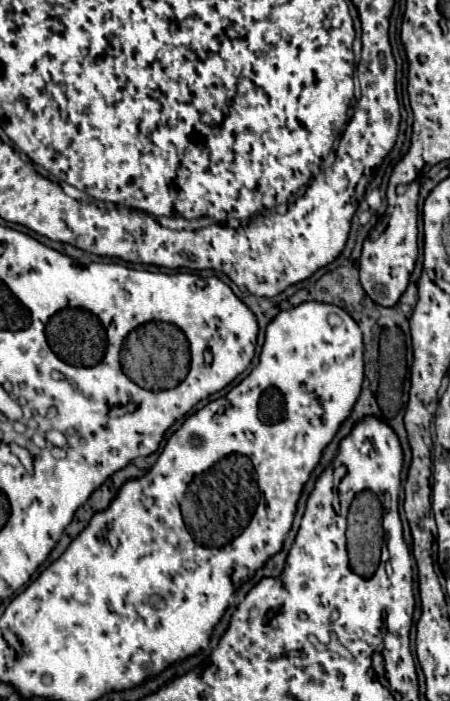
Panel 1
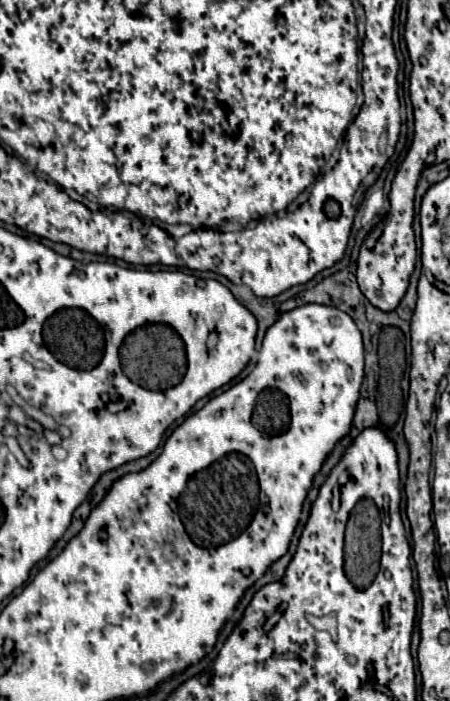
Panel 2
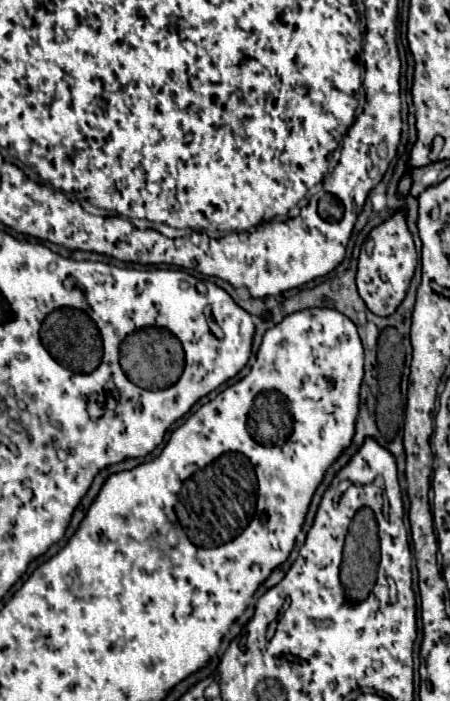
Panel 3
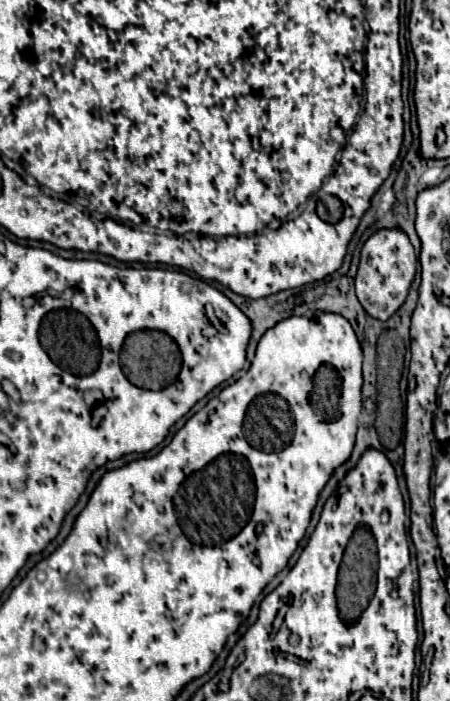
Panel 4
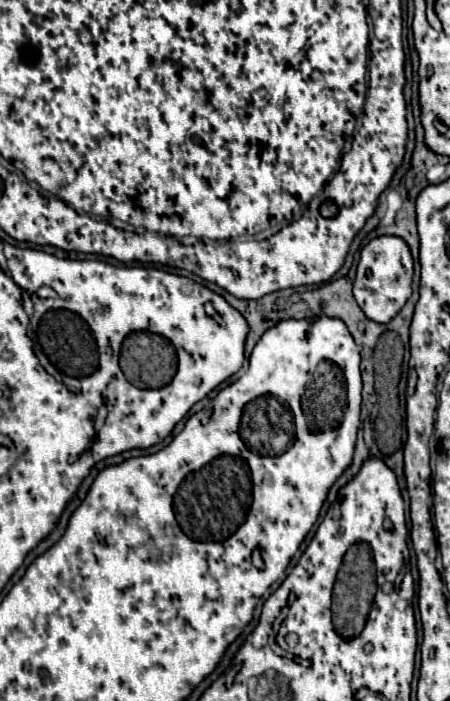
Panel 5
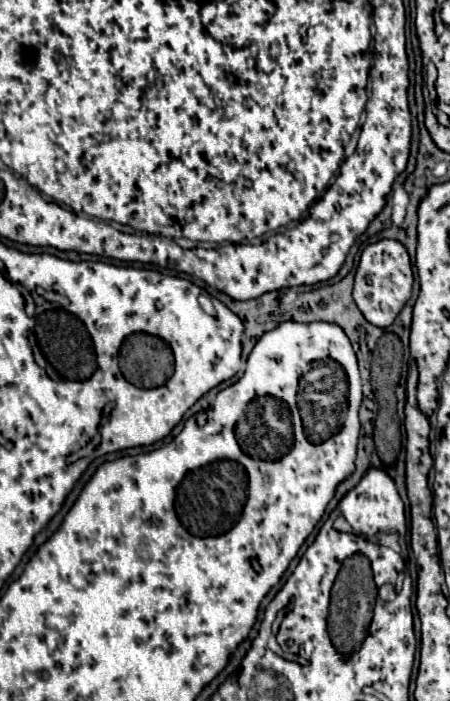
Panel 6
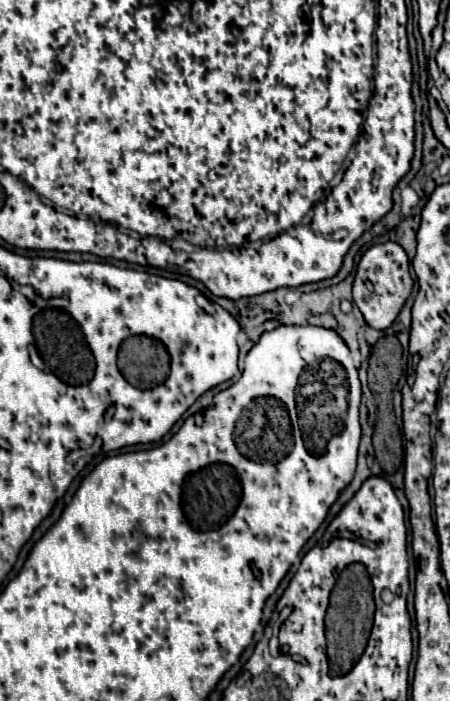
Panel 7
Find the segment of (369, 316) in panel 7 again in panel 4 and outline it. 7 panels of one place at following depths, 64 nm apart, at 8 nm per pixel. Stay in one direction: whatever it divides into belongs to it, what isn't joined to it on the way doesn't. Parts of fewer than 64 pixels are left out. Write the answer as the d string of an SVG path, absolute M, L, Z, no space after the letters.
M398 228L378 230L374 236L370 236L362 246L358 274L354 278L356 296L366 314L386 322L404 304L414 274L416 274L416 254L408 236L402 230Z

